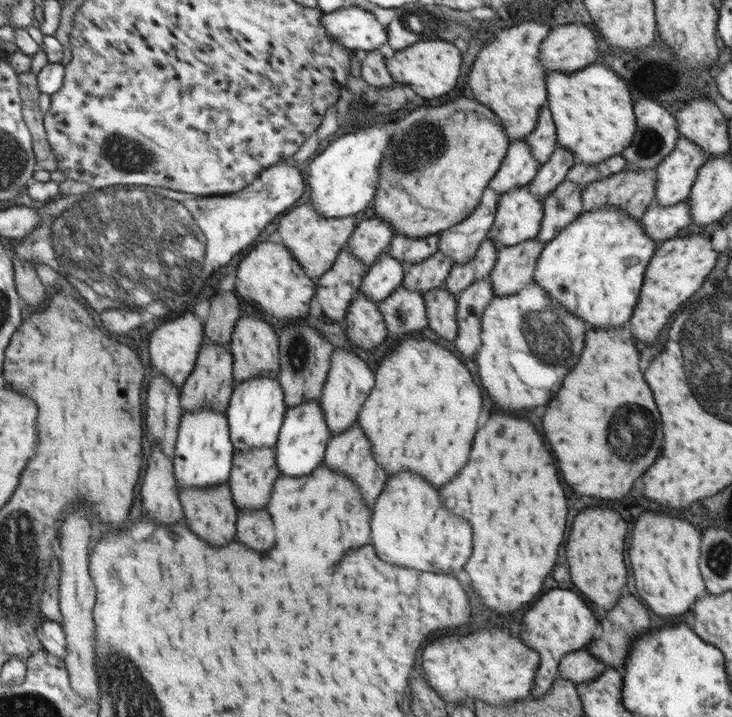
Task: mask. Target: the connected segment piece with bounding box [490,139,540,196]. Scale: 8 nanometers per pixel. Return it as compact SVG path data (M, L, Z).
M525 139L512 141L506 160L502 160L500 170L490 182L490 188L500 195L521 186L528 186L540 167L532 154L531 146Z

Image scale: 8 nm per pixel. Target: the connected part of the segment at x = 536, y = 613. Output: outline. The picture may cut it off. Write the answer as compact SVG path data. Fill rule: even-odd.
M554 588L540 596L540 600L524 614L520 626L520 634L525 644L536 649L540 656L544 656L544 664L540 665L540 676L536 677L536 697L542 697L544 693L551 690L559 678L559 662L567 652L582 649L582 646L594 640L596 632L596 618L592 610L586 606L586 602L574 594L572 590Z

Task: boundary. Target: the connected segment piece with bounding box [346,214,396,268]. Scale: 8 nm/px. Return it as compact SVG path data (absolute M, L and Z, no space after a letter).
M374 214L367 215L360 219L346 249L369 268L390 247L395 235L396 232L388 221Z

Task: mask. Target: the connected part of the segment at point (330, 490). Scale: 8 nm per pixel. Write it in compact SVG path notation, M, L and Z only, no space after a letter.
M320 466L310 476L302 478L290 478L282 476L275 484L272 491L272 504L270 512L276 526L276 540L272 550L278 550L278 558L274 560L284 570L296 570L298 574L324 575L332 572L332 566L338 564L338 560L344 556L344 552L354 550L358 546L364 546L370 542L370 516L372 512L366 508L362 494L358 490L358 484L348 480L343 472L334 472L329 466Z

